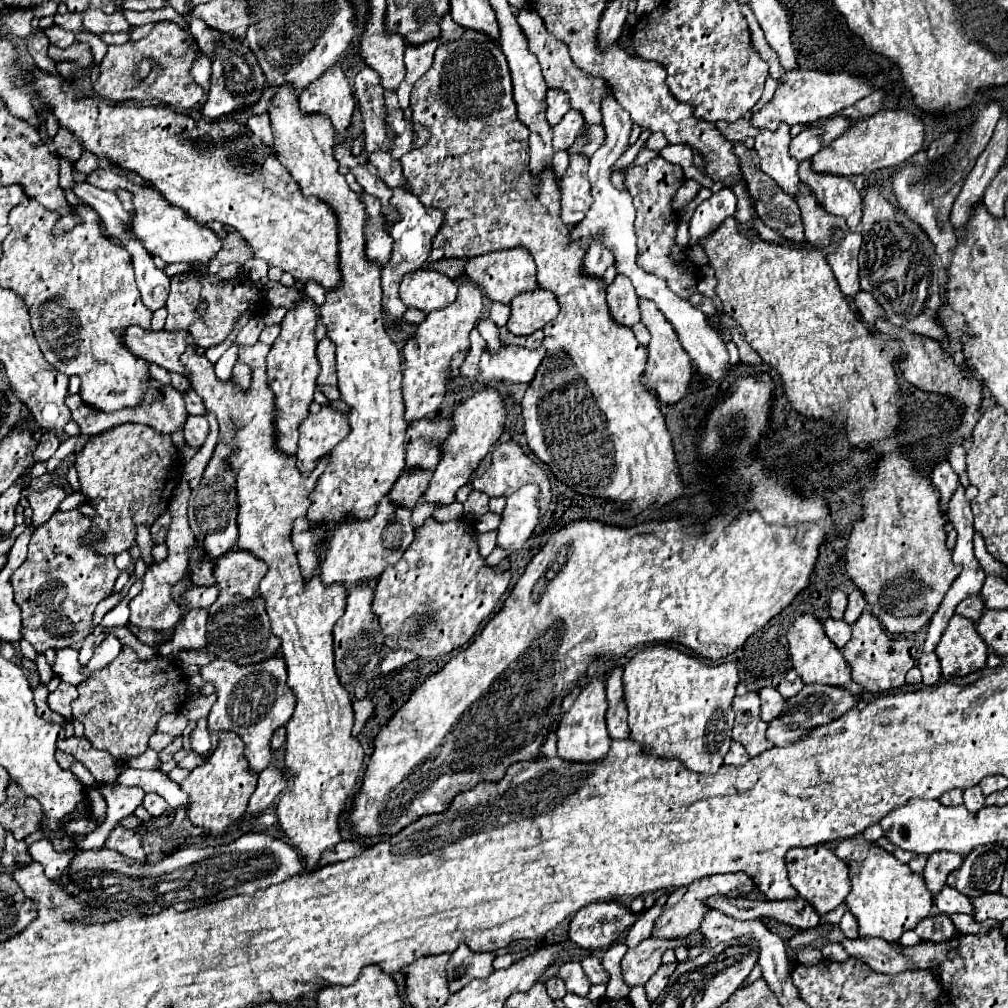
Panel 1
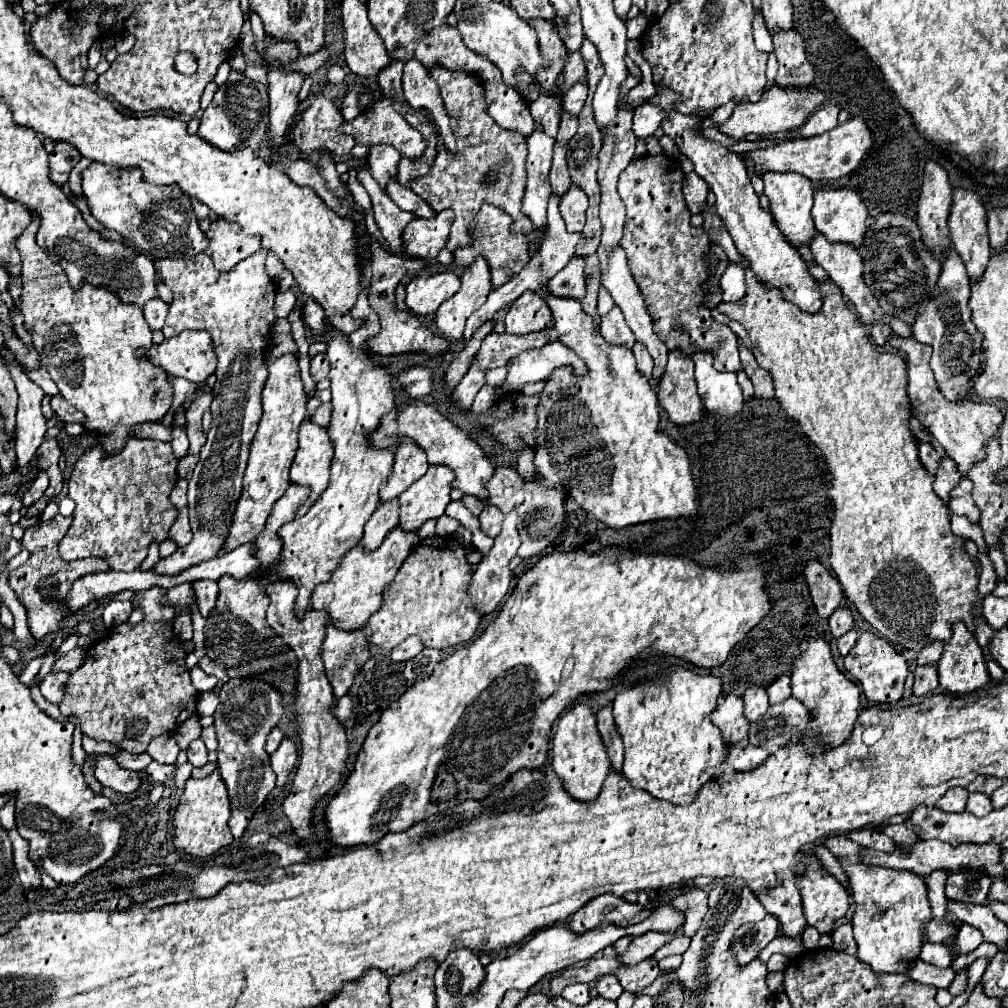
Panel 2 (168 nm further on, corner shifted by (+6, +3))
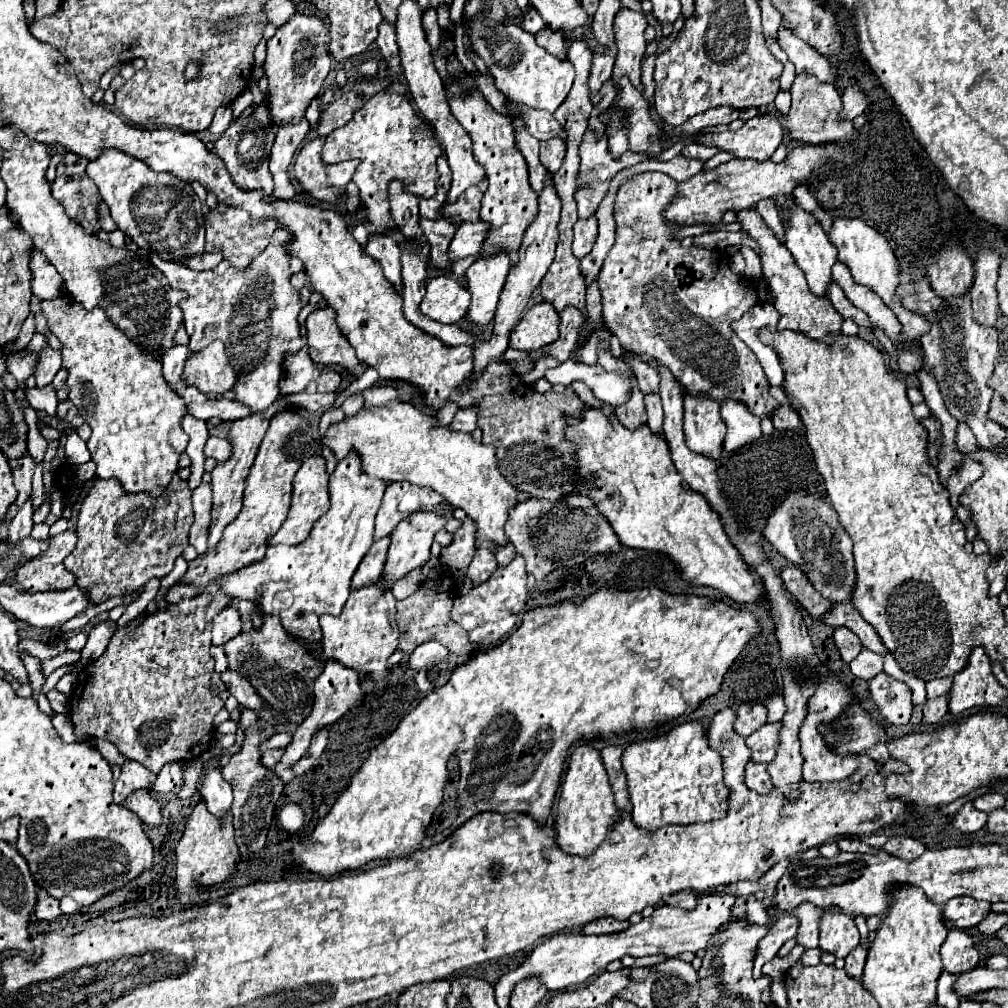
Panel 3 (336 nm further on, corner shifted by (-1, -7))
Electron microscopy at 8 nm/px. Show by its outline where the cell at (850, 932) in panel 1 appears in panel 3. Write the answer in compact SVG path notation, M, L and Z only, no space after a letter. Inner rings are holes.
M859 944L859 948L849 952L849 956L845 958L845 970L847 970L847 974L859 978L863 974L865 958L867 958L867 948L865 948L865 944Z

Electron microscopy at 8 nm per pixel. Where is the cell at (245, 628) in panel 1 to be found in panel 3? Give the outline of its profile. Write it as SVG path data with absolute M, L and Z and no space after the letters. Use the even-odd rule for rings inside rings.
M239 600L239 614L241 614L241 632L239 636L231 638L225 646L225 656L229 660L229 670L239 672L247 682L259 692L259 696L265 698L265 702L273 708L275 716L291 722L291 724L301 724L311 708L313 708L313 680L321 674L323 670L323 660L313 658L307 648L297 644L279 624L277 616L267 616L259 612L261 616L261 626L253 626L253 614L257 606L255 602L249 600Z

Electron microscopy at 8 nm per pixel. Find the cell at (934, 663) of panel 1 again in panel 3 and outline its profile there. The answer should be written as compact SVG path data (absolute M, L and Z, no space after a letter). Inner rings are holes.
M945 696L929 698L923 704L923 724L939 724L947 710L949 708L947 708L947 698Z

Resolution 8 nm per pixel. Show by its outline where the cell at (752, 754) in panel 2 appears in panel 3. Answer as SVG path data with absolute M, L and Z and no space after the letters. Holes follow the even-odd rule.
M749 760L747 768L745 768L745 784L747 784L747 788L751 788L759 794L771 792L773 784L771 784L771 778L767 772L767 764L759 764L759 762Z

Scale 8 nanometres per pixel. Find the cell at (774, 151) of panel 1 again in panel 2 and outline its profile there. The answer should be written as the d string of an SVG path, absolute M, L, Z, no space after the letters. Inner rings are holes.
M764 174L764 194L770 200L770 212L774 216L774 222L778 226L778 230L782 232L782 236L788 240L788 244L792 244L794 248L810 244L816 236L816 228L814 228L814 220L812 220L812 204L814 204L814 190L812 190L812 182L808 182L808 178L798 176L798 174Z

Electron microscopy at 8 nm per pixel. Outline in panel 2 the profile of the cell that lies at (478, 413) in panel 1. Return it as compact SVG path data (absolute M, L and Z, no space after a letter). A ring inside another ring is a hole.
M430 466L428 472L400 496L398 528L418 532L426 520L444 514L452 492L452 470L446 466Z

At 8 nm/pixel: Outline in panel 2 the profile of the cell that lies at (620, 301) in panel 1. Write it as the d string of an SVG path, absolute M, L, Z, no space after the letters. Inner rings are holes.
M614 306L604 318L602 318L602 324L600 324L600 334L602 338L608 342L608 344L616 344L616 346L626 346L626 348L632 348L634 346L634 334L632 330L628 328L622 312L618 306Z

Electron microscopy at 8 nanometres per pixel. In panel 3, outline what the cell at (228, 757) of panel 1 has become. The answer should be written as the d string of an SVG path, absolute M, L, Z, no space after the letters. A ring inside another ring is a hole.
M203 800L193 806L191 816L187 818L183 836L175 848L175 864L177 864L177 876L175 876L175 888L179 894L179 900L183 906L191 904L203 904L209 898L209 888L213 884L223 882L233 870L239 860L239 850L233 840L233 828L231 828L231 814L227 812L227 820L219 824L211 812L207 812ZM197 888L207 888L205 892L197 892Z

